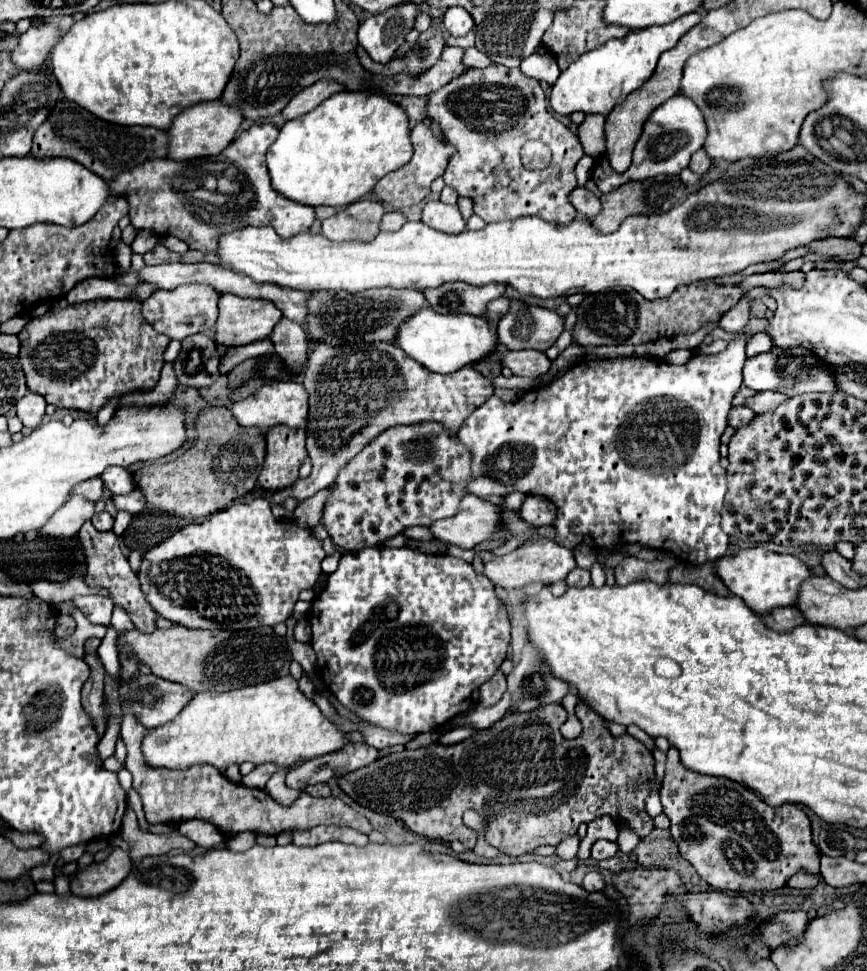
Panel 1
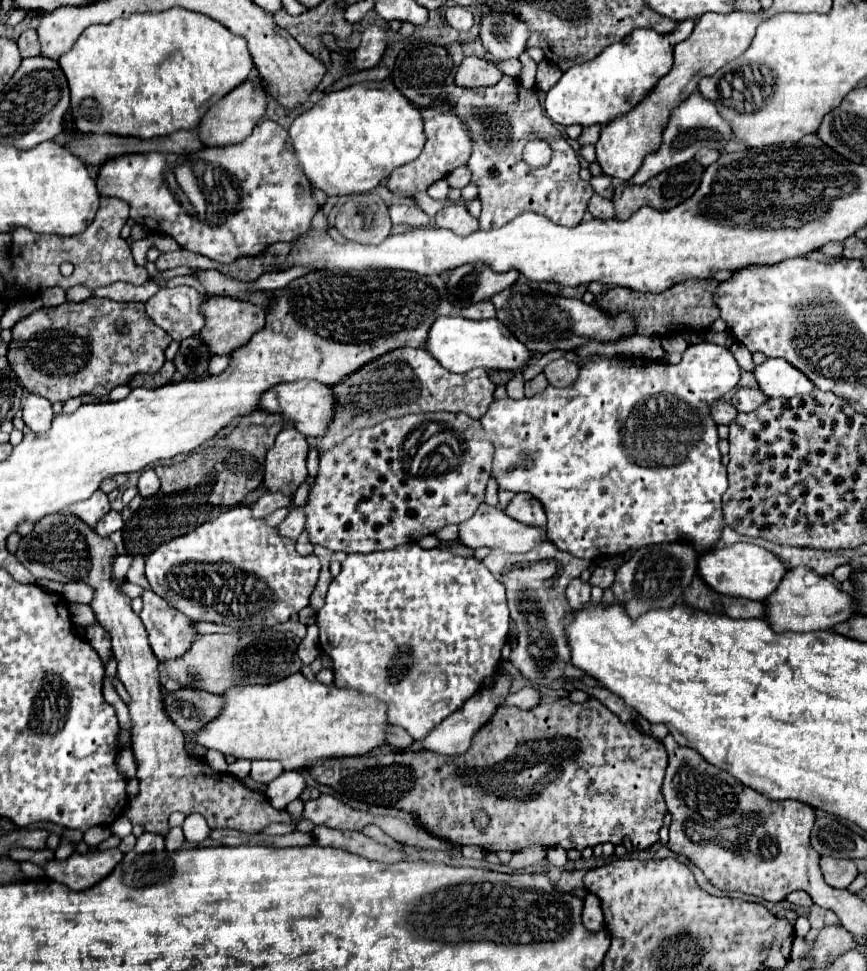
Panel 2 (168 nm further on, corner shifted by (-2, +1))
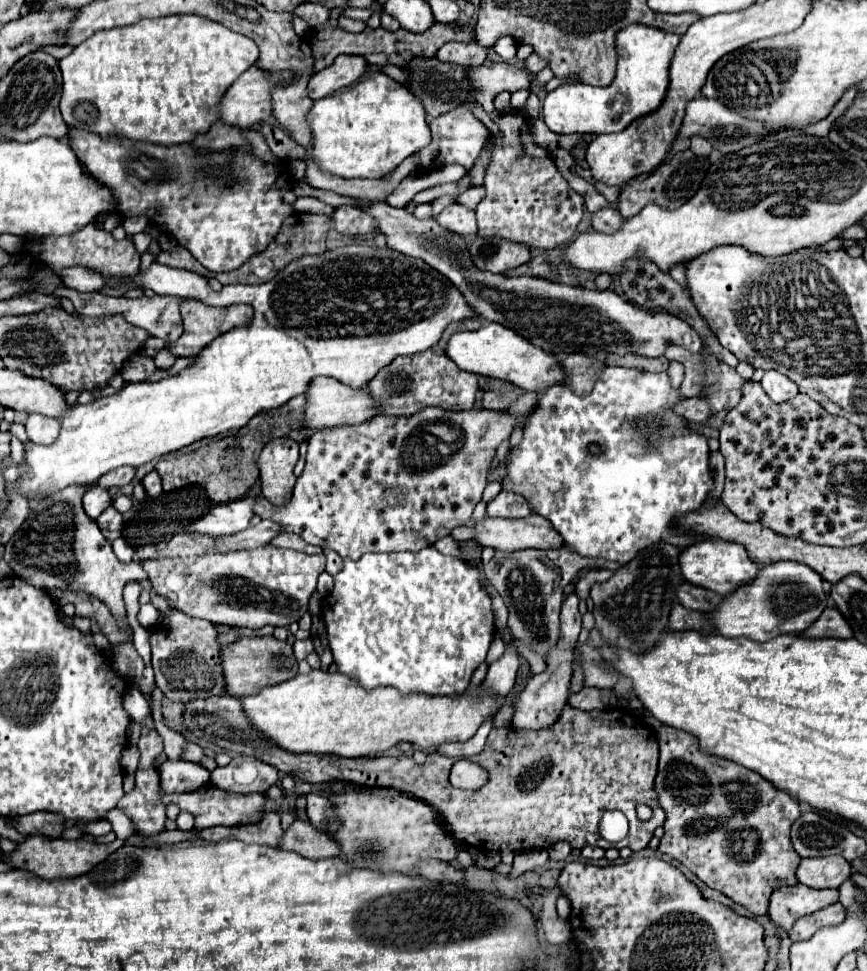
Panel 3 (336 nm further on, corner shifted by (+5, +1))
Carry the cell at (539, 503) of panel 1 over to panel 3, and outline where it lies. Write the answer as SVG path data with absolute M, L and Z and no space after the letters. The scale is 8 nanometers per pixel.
M503 489L491 503L487 503L487 515L489 517L511 517L511 519L521 519L531 513L529 503L521 497L515 495L509 489Z

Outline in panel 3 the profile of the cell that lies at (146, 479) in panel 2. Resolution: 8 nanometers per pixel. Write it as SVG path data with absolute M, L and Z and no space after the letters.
M151 471L151 473L147 473L145 477L143 477L143 487L145 487L145 491L147 491L147 495L149 497L157 497L157 495L161 495L161 477L155 473L155 471Z

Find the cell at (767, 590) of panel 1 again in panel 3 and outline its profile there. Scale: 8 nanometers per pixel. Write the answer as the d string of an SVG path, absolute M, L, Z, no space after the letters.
M705 539L681 551L681 573L685 575L685 579L697 587L717 591L719 595L729 595L745 587L757 577L759 569L761 565L749 559L743 545L723 541L723 539Z

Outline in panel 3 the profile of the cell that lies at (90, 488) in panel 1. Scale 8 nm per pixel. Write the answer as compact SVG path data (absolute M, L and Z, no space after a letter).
M121 467L117 471L109 471L109 475L103 475L97 485L103 487L103 489L109 489L109 487L125 487L133 481L135 477L135 469L133 467Z

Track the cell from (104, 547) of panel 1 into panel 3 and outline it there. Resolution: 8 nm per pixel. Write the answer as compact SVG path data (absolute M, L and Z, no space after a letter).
M177 609L159 611L161 623L151 631L151 665L155 671L155 683L173 701L207 699L223 695L221 691L221 667L217 663L217 627L203 619L193 619Z

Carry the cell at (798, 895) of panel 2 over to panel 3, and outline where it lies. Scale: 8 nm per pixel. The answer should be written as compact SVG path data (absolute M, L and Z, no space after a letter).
M805 885L795 887L779 887L771 895L769 903L769 917L785 931L791 929L795 919L803 915L811 915L827 905L839 901L837 889L809 889Z

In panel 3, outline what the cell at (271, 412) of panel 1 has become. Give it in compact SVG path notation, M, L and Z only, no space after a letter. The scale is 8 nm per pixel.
M317 377L309 383L305 391L305 429L325 429L325 427L345 427L345 425L359 425L375 415L375 403L369 399L365 389L351 389L343 383L337 383L337 379L329 377Z

